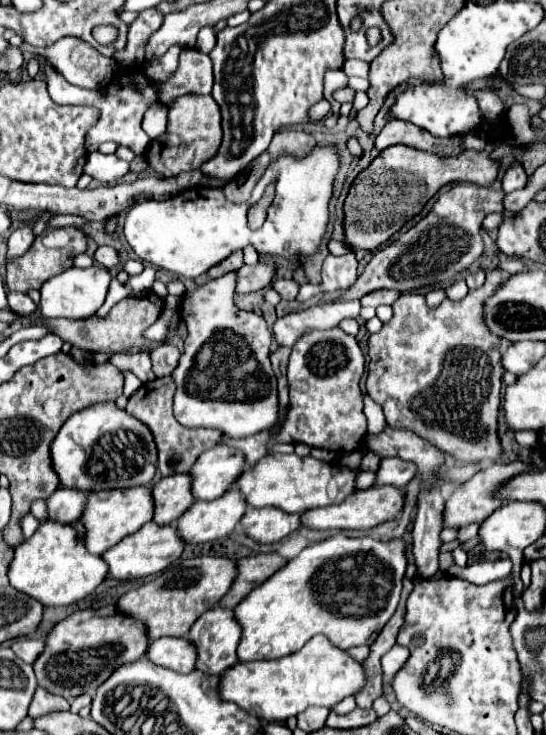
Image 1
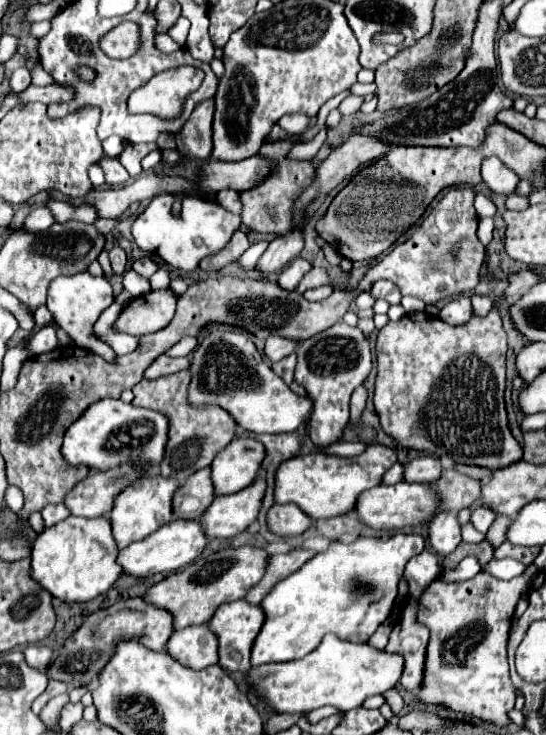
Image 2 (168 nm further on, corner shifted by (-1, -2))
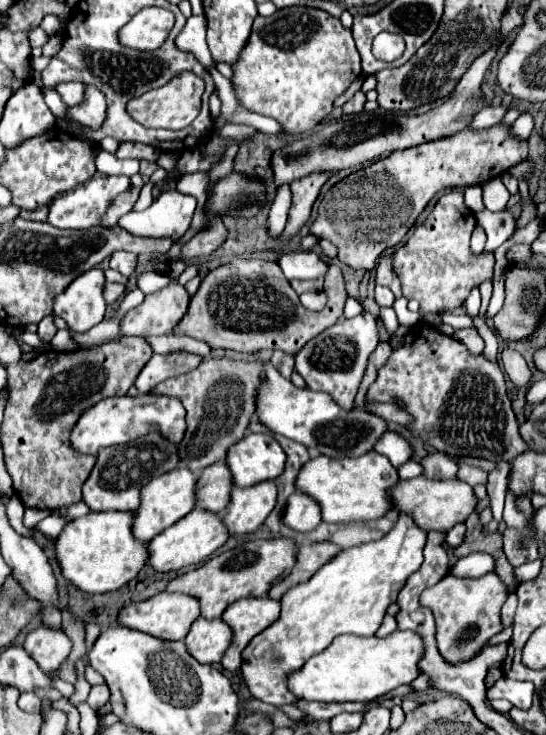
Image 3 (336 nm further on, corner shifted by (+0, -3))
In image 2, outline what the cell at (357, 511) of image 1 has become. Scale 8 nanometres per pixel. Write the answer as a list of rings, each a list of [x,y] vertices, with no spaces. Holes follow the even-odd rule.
[[[401,481],[397,485],[377,485],[365,491],[357,501],[357,515],[365,525],[373,529],[403,529],[431,523],[439,505],[439,495],[429,485]]]

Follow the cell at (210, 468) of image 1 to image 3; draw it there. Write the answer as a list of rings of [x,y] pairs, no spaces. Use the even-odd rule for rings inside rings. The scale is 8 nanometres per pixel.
[[[246,434],[226,456],[232,484],[248,488],[264,480],[274,480],[284,470],[286,454],[270,434]]]

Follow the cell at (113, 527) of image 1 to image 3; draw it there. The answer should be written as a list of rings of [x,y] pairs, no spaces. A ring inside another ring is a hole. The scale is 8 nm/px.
[[[176,468],[164,476],[152,478],[144,486],[144,490],[140,490],[140,506],[134,510],[132,534],[136,536],[136,540],[148,542],[164,528],[184,518],[194,508],[194,486],[196,486],[196,476],[188,468]]]

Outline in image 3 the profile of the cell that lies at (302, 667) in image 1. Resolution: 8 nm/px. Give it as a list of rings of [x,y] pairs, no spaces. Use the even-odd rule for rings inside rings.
[[[396,630],[386,638],[362,638],[352,634],[336,640],[320,654],[312,656],[300,670],[288,674],[288,690],[300,700],[314,702],[372,702],[402,684],[410,684],[418,672],[422,638],[412,630]]]

